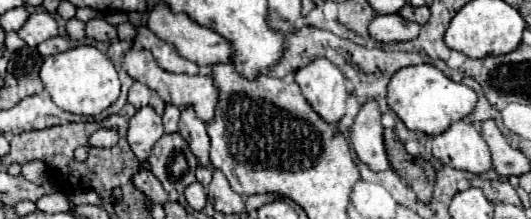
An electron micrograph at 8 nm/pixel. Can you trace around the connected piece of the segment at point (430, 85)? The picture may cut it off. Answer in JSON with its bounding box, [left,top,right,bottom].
[388,64,478,136]

